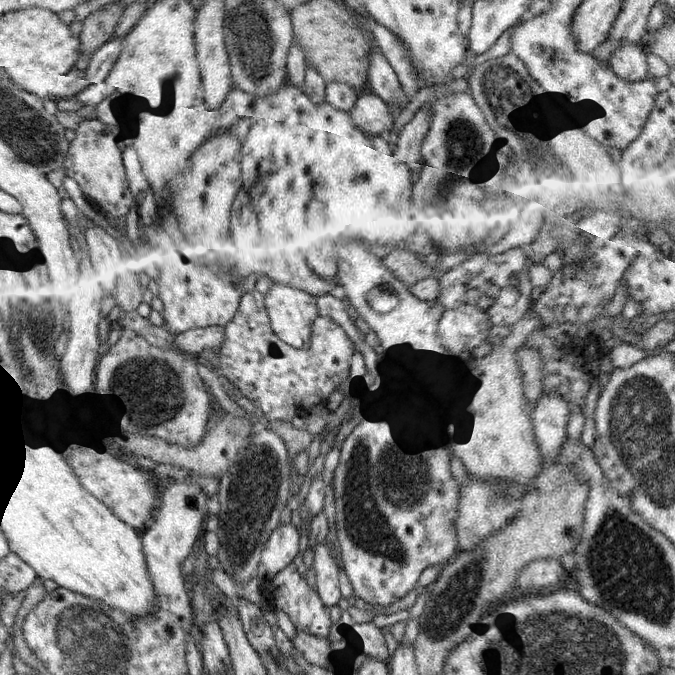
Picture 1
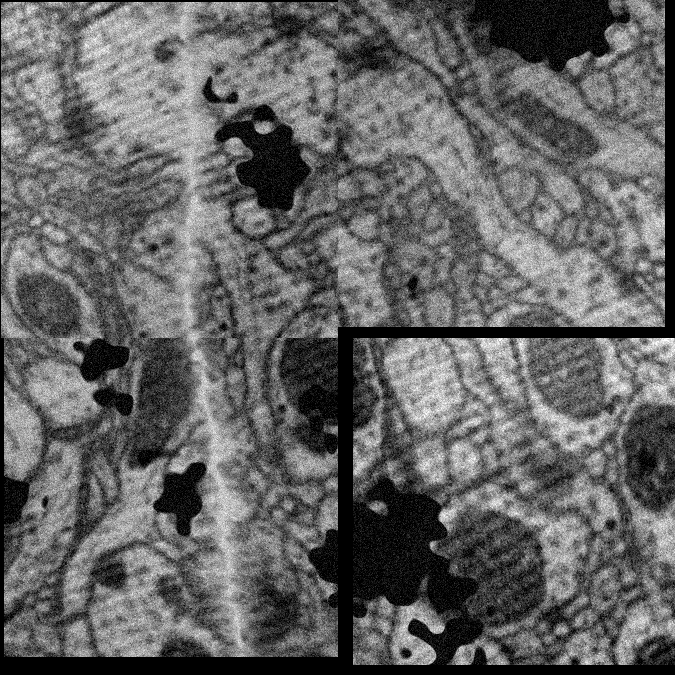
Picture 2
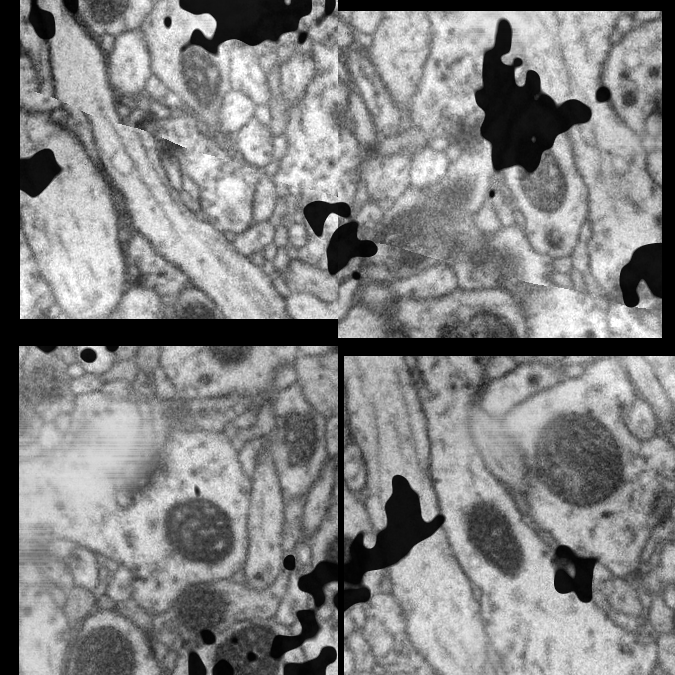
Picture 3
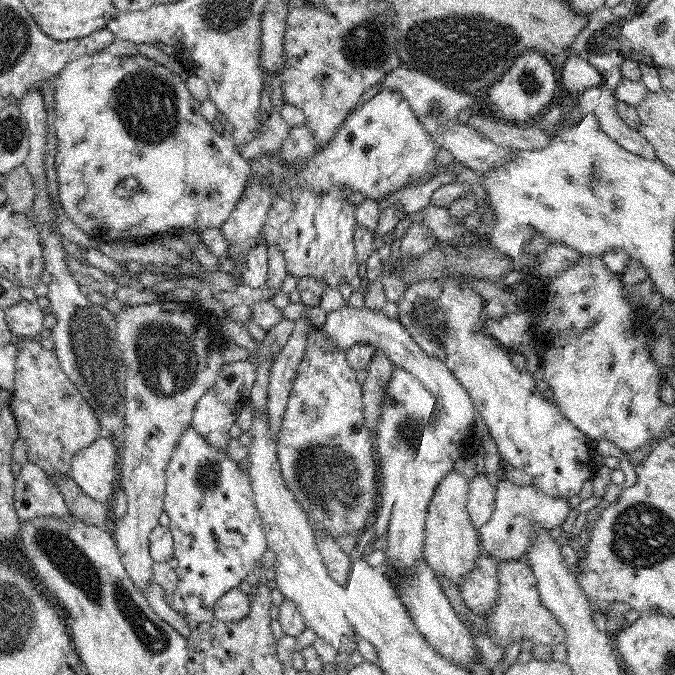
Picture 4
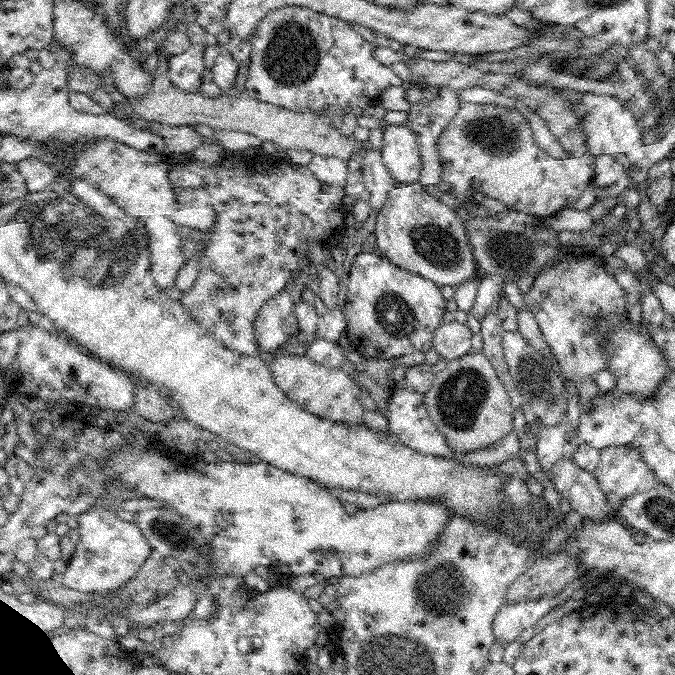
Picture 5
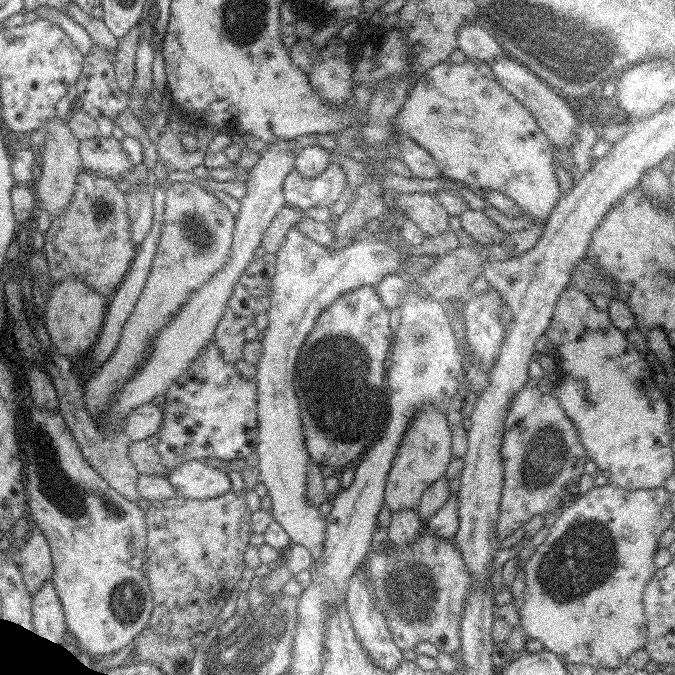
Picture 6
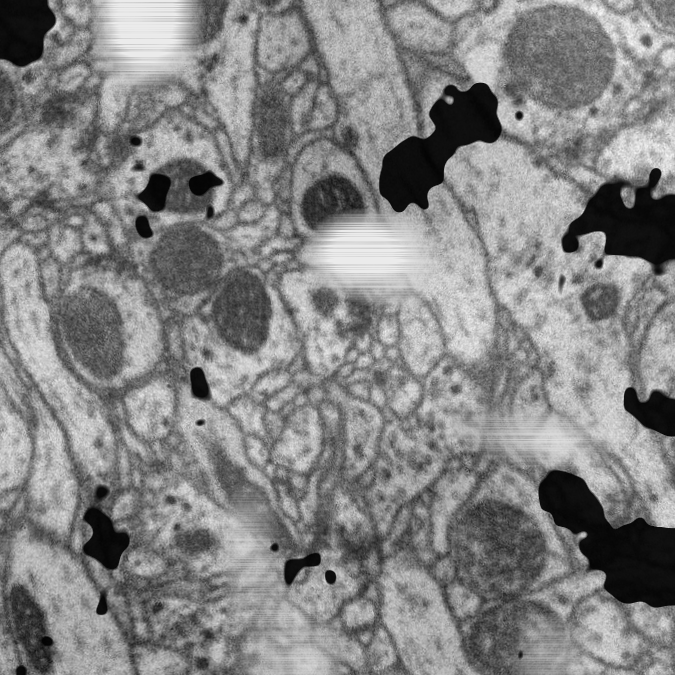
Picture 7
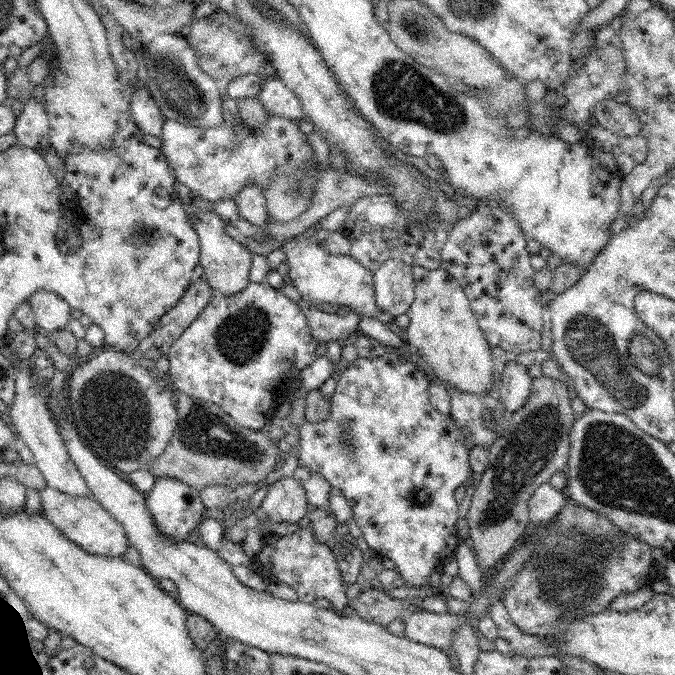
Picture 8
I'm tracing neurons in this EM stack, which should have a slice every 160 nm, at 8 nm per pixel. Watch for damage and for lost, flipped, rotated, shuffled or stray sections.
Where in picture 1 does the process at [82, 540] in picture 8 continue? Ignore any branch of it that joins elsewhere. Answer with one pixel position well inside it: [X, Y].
[126, 489]

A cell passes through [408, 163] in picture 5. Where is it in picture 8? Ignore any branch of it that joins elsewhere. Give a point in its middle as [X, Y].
[176, 508]

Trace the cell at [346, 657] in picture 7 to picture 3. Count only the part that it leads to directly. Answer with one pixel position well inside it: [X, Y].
[300, 277]

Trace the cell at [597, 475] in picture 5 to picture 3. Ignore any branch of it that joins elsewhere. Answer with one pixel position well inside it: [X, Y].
[330, 382]

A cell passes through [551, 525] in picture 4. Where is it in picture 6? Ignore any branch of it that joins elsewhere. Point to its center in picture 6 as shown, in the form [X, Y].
[444, 524]

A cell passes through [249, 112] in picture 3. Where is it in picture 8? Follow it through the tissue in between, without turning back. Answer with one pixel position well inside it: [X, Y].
[287, 501]

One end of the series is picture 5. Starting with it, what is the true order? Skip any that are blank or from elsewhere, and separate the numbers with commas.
5, 7, 3, 8, 1, 2, 6, 4

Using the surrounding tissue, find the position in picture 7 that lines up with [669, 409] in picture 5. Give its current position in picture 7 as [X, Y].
[191, 61]

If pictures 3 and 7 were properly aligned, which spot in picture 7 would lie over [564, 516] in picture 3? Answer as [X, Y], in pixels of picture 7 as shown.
[554, 115]

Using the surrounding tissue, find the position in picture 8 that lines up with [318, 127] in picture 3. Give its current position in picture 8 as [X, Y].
[380, 462]

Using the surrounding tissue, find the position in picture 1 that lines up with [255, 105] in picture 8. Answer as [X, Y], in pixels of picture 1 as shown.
[322, 117]

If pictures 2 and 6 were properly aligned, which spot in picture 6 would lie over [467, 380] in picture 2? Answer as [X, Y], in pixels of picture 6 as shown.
[453, 439]

